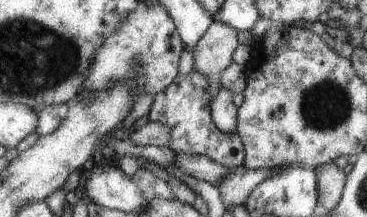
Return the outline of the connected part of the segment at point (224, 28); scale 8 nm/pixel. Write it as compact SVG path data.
M213 20L209 29L193 49L193 70L199 71L206 79L219 78L223 69L233 62L232 56L239 45L237 29Z

